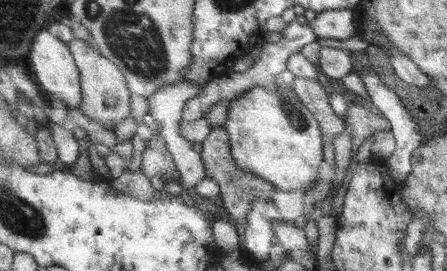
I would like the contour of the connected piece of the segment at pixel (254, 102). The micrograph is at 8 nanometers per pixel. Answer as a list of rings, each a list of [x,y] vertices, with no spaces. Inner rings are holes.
[[[263,86],[250,89],[246,96],[238,98],[229,108],[227,126],[230,133],[232,154],[236,162],[246,172],[255,172],[266,182],[283,191],[295,191],[308,188],[318,178],[318,166],[322,164],[322,136],[314,115],[299,102],[294,91],[276,88],[272,91]]]

